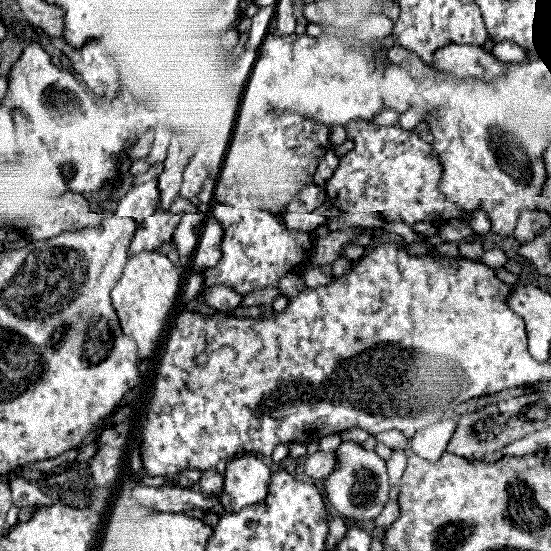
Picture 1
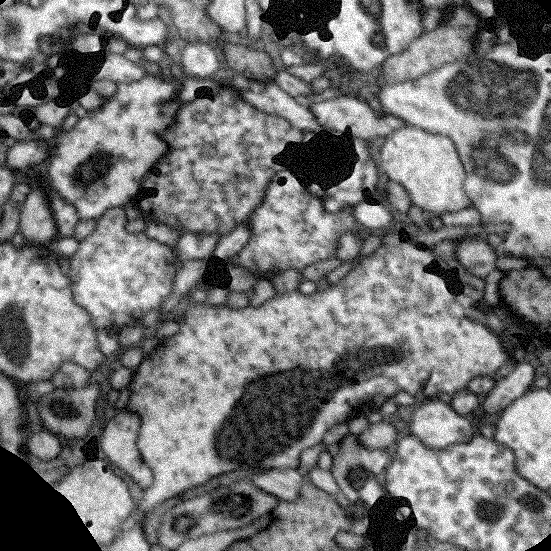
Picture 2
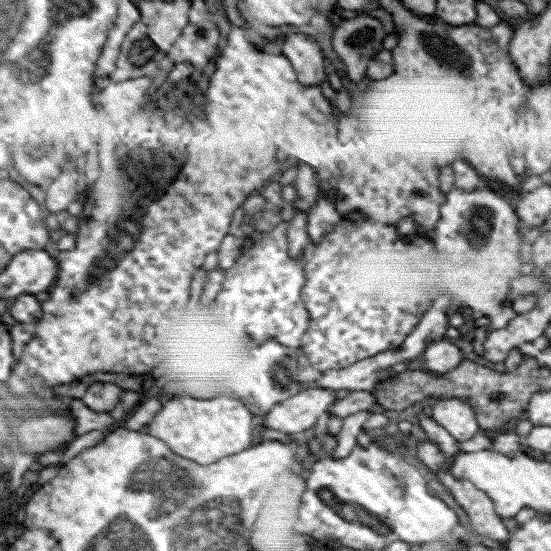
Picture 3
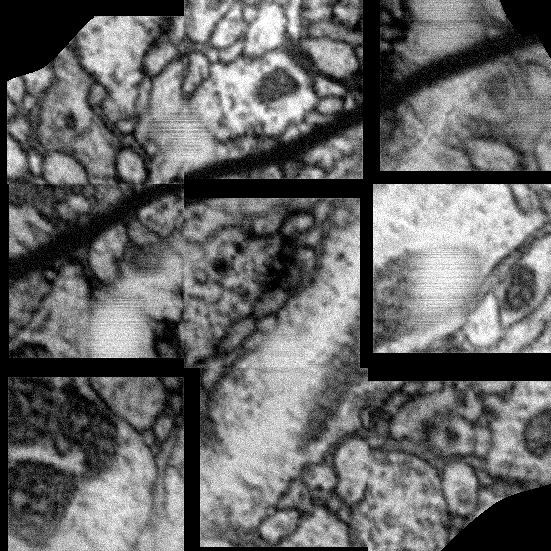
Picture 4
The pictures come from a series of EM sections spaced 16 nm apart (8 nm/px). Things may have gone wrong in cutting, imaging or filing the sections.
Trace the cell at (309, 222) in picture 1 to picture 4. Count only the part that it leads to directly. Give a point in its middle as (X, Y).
(263, 225)

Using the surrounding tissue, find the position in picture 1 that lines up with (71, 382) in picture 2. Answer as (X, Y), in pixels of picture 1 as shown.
(534, 231)

